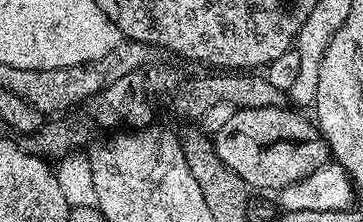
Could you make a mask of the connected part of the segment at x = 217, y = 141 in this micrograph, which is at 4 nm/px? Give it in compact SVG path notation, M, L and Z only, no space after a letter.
M276 106L272 107L252 107L251 109L235 109L232 119L228 119L228 123L224 123L224 127L220 127L220 131L216 131L212 134L212 140L214 143L214 150L216 155L220 159L220 163L224 163L224 167L231 169L236 175L240 175L240 179L244 179L247 183L247 186L251 190L257 191L257 189L272 189L272 191L279 191L285 185L290 183L296 183L304 179L308 175L312 175L317 168L322 167L331 160L330 148L326 146L326 140L322 138L322 134L318 132L317 124L313 120L305 121L293 108L290 107L281 107Z

